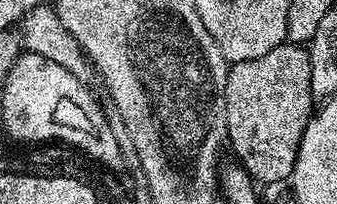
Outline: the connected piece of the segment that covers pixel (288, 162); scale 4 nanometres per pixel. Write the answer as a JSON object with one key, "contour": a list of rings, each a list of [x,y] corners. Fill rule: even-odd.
{"contour":[[[285,41],[270,49],[270,53],[254,57],[254,61],[238,61],[229,66],[226,77],[227,142],[230,147],[232,143],[232,151],[236,154],[235,162],[245,167],[257,184],[291,180],[300,142],[313,114],[314,100],[310,89],[310,57],[307,46]]]}

